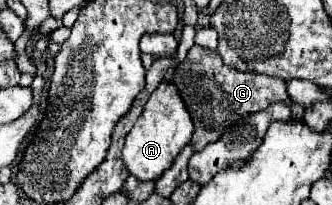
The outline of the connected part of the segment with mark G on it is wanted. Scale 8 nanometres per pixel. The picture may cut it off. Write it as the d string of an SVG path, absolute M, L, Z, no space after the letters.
M192 46L188 50L186 60L180 62L176 72L172 74L172 82L178 86L196 126L192 136L194 150L202 150L210 142L220 140L226 128L230 128L244 116L256 114L274 102L282 102L288 106L292 104L284 80L254 72L238 72L232 66L226 66L216 52L210 52L202 46Z

